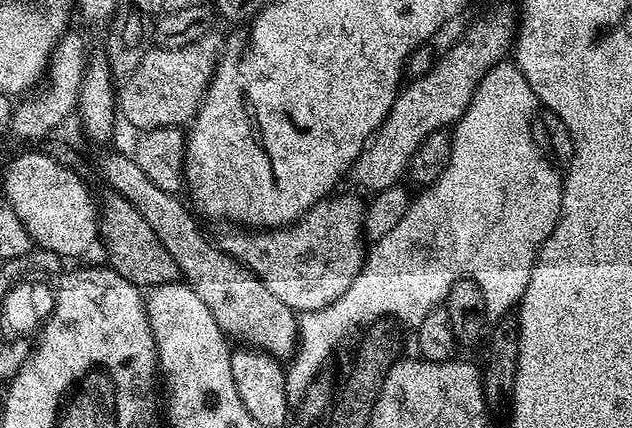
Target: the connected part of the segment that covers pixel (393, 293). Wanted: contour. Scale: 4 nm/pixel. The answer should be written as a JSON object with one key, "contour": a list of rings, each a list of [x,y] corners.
{"contour":[[[501,61],[484,76],[475,89],[469,108],[453,127],[451,155],[445,172],[441,172],[432,186],[419,195],[416,193],[411,199],[409,212],[401,216],[401,224],[396,224],[368,249],[361,272],[357,280],[349,284],[345,296],[333,300],[329,308],[317,308],[317,312],[298,315],[299,345],[285,366],[288,407],[297,408],[303,403],[309,384],[320,375],[319,368],[330,360],[331,353],[355,329],[358,331],[384,316],[421,319],[433,308],[442,307],[449,296],[449,288],[462,278],[472,278],[477,288],[481,288],[488,319],[508,317],[518,307],[539,250],[557,224],[563,199],[560,171],[537,148],[531,135],[531,121],[536,113],[537,99],[533,88],[529,88],[514,61]]]}

